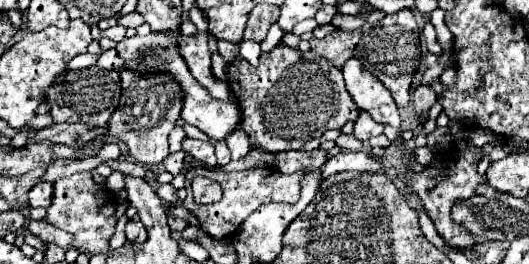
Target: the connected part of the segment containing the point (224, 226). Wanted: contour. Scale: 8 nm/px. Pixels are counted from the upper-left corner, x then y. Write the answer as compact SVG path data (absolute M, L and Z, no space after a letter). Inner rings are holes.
M266 166L266 168L252 168L252 170L242 170L242 172L210 172L210 170L204 170L204 168L192 168L186 172L186 184L184 184L188 196L182 200L182 206L192 210L198 218L200 218L200 224L204 226L204 232L206 234L212 234L214 238L228 238L230 234L234 234L240 224L262 204L268 204L268 202L286 202L286 204L292 204L298 200L300 196L300 174L292 174L292 176L286 176L286 174L280 174L276 168L272 166ZM194 176L208 176L212 180L216 180L220 186L222 186L222 200L220 202L214 202L214 204L198 204L194 202L192 198L192 188L190 188L190 182Z

